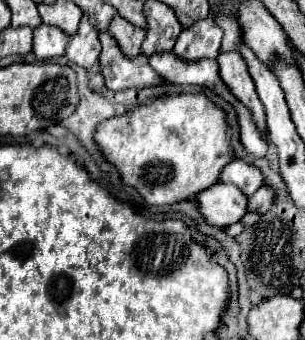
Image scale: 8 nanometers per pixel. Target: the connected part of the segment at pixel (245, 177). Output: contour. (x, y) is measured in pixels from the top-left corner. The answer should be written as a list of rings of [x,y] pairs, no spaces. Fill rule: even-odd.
[[[241,159],[233,161],[231,165],[227,165],[227,169],[223,169],[221,181],[237,185],[245,195],[253,195],[259,187],[265,185],[263,173],[255,165],[249,165]]]

